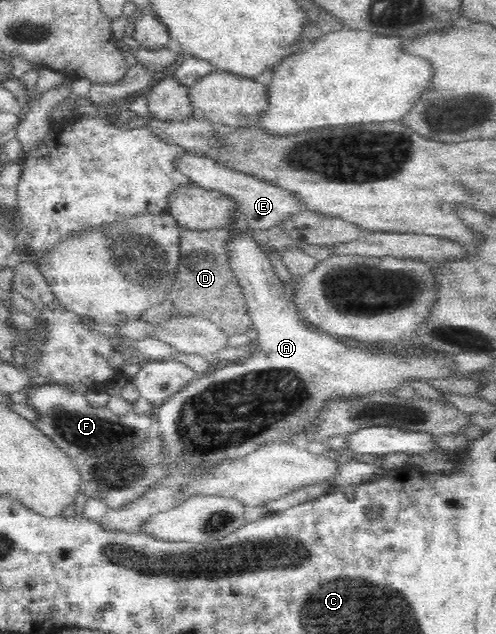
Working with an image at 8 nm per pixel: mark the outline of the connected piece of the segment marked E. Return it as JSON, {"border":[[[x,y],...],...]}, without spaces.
{"border":[[[189,152],[188,155],[182,157],[180,168],[183,173],[193,179],[193,183],[196,186],[221,191],[235,199],[240,215],[243,218],[243,223],[248,229],[271,229],[291,218],[302,209],[297,197],[292,192],[278,188],[268,181],[260,181],[257,177],[250,177],[248,174],[228,169],[228,166],[221,166],[219,163],[212,161],[212,158],[200,157]]]}

